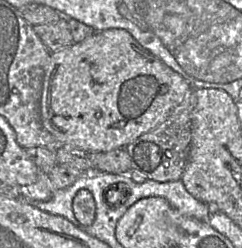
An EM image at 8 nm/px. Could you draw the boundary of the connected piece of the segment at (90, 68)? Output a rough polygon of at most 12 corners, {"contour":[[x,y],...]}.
{"contour":[[126,30],[50,54],[57,146],[125,148],[192,91]]}

